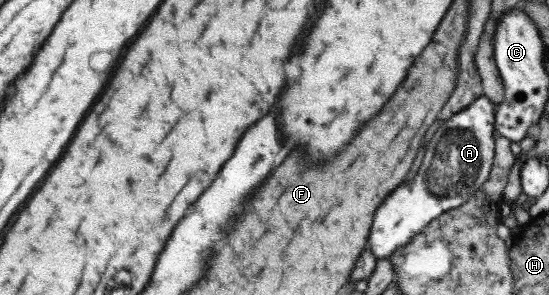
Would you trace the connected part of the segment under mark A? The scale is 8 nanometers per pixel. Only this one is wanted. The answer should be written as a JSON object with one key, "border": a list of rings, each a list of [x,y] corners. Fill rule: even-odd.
{"border":[[[482,95],[446,119],[436,129],[436,133],[430,137],[430,143],[428,143],[426,153],[422,157],[422,167],[418,169],[416,177],[406,181],[398,189],[394,189],[374,213],[374,221],[372,221],[366,249],[369,249],[369,252],[372,252],[377,260],[388,258],[401,245],[408,243],[408,240],[416,232],[422,230],[436,216],[462,205],[485,182],[492,166],[495,108],[496,105],[491,102],[491,99]]]}

